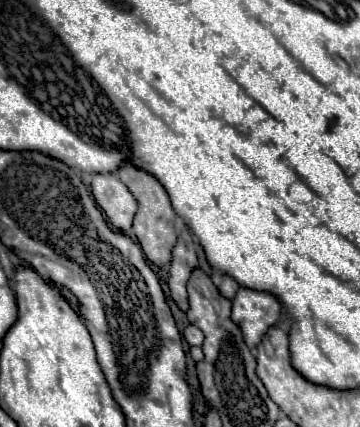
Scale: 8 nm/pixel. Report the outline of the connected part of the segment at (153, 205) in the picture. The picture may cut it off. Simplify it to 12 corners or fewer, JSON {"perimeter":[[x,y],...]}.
{"perimeter":[[124,163],[118,179],[138,201],[132,231],[146,259],[168,265],[176,213],[150,173]]}

